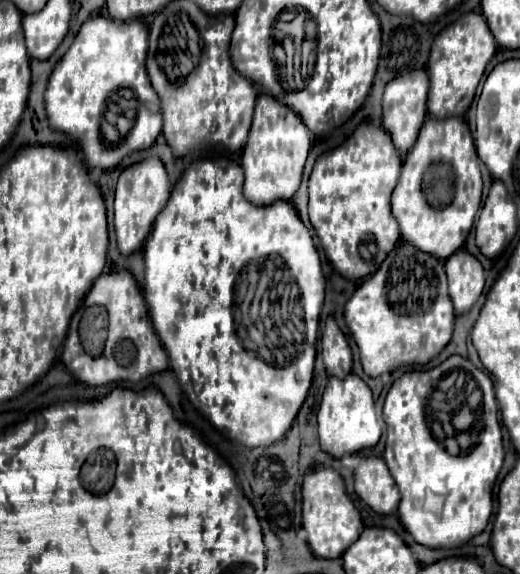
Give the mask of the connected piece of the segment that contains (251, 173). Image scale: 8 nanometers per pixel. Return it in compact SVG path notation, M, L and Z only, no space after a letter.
M261 94L257 98L253 124L241 156L241 166L245 170L245 198L259 206L271 204L277 198L291 200L301 184L301 174L309 148L311 136L303 120L291 108L277 102L275 96Z

